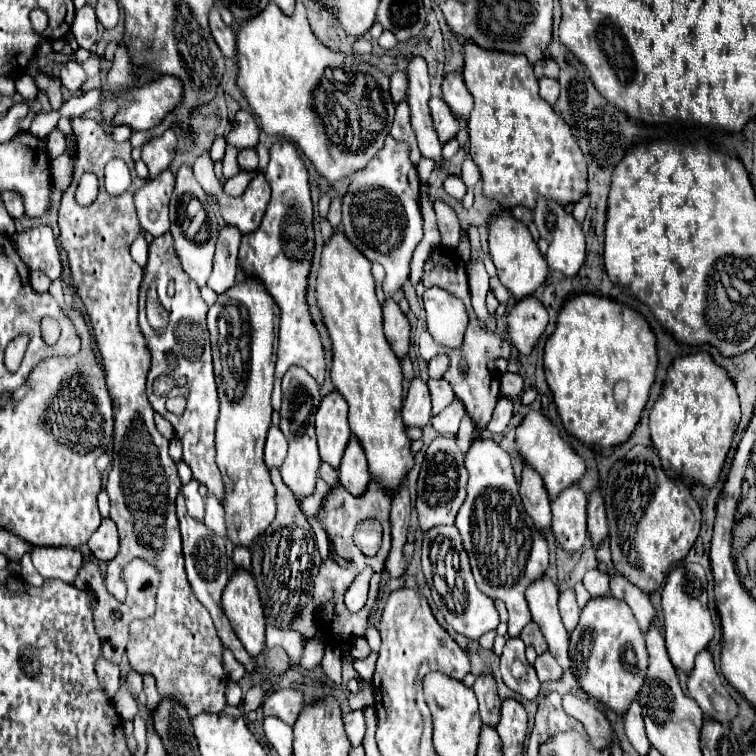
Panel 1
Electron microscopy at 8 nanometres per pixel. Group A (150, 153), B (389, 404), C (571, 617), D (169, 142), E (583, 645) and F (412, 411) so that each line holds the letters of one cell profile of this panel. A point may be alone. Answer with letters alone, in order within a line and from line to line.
A D
B
C
E
F

